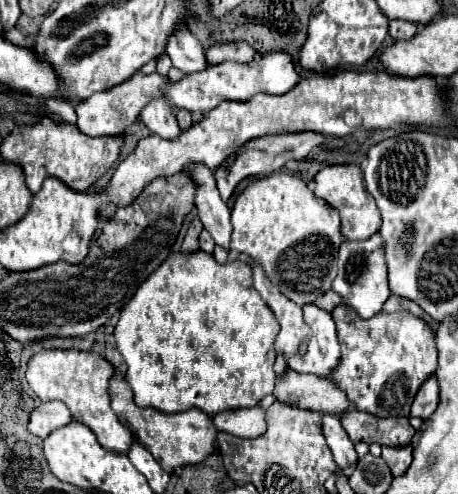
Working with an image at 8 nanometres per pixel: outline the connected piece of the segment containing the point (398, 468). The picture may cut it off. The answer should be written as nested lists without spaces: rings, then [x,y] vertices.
[[[383,447],[383,453],[381,457],[387,461],[387,465],[391,467],[391,473],[393,477],[399,477],[407,471],[407,467],[411,465],[411,447]]]

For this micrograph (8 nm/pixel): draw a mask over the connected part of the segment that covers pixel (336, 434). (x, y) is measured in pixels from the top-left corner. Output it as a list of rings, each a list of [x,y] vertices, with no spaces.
[[[323,415],[321,417],[321,431],[323,431],[323,437],[325,437],[331,453],[333,453],[335,463],[341,469],[345,469],[357,461],[355,445],[351,443],[351,439],[349,439],[347,431],[343,429],[337,415]]]

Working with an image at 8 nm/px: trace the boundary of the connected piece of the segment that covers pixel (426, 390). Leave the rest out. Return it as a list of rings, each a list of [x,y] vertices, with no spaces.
[[[433,375],[423,383],[419,393],[415,395],[415,401],[411,405],[411,417],[419,417],[419,419],[431,417],[431,413],[437,409],[437,403],[439,403],[439,385],[437,385],[437,377]]]

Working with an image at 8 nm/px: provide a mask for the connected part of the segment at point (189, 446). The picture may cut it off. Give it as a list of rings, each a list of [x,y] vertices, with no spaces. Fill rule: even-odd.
[[[121,375],[111,379],[111,407],[117,413],[119,421],[133,433],[133,437],[155,457],[155,461],[171,473],[183,465],[199,465],[205,457],[209,457],[217,445],[217,429],[207,413],[201,409],[189,409],[183,413],[159,413],[155,409],[141,409],[133,401],[133,391]]]

